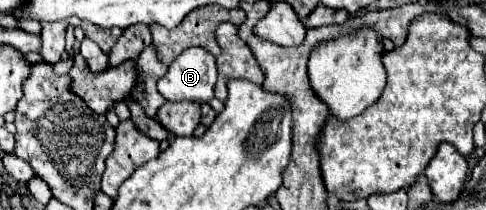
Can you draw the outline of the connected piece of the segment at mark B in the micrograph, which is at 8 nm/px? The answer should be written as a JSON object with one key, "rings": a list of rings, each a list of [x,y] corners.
{"rings":[[[192,47],[170,63],[166,75],[158,81],[158,91],[168,101],[208,103],[214,97],[214,85],[216,59],[208,51]]]}

